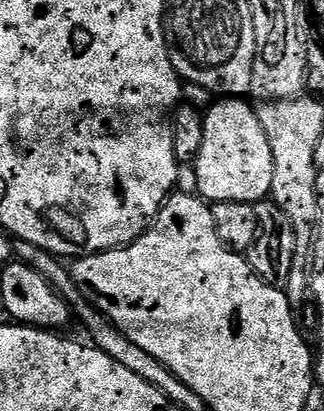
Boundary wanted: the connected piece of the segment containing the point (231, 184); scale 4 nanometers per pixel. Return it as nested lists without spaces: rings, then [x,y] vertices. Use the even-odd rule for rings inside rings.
[[[228,97],[213,102],[204,115],[202,153],[194,164],[196,187],[201,199],[209,204],[222,201],[243,203],[265,202],[274,185],[274,153],[270,153],[270,141],[258,121],[251,102],[240,97]]]

